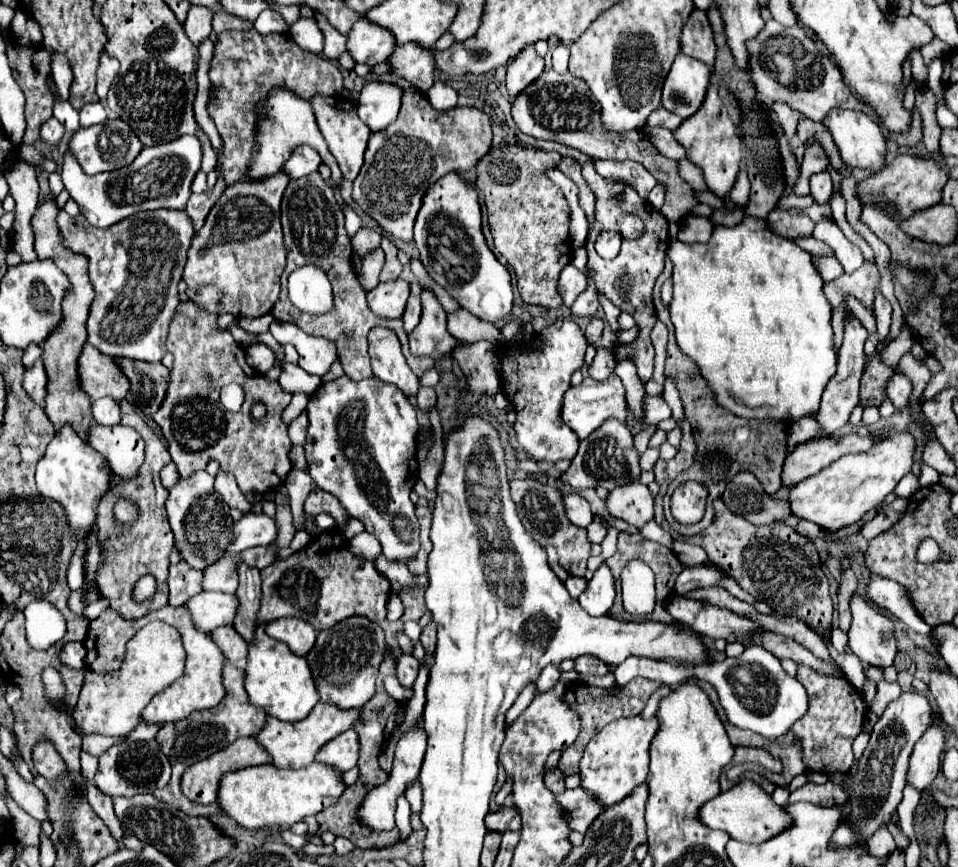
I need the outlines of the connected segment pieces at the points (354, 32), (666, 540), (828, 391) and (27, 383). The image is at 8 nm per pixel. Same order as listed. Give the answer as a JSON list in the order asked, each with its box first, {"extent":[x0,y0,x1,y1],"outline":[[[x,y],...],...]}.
[{"extent":[347,17,397,65],"outline":[[[365,17],[353,25],[347,41],[347,51],[353,55],[353,59],[357,63],[369,63],[369,65],[385,61],[395,47],[397,41],[393,33],[387,31],[387,27],[379,27],[367,21]]]},{"extent":[641,521,673,549],"outline":[[[649,521],[645,527],[641,527],[641,535],[647,537],[647,539],[653,539],[659,545],[665,545],[665,547],[673,549],[673,545],[671,545],[673,543],[673,537],[667,531],[663,531],[655,521]]]},{"extent":[815,325,869,435],"outline":[[[847,325],[845,329],[845,337],[843,337],[843,345],[839,349],[839,361],[837,361],[837,371],[831,377],[831,381],[827,383],[823,397],[821,397],[821,405],[819,411],[815,415],[817,423],[821,425],[821,431],[831,435],[835,429],[843,427],[849,421],[849,415],[853,411],[853,407],[859,403],[859,379],[861,379],[861,369],[863,369],[863,345],[867,341],[869,333],[863,325]]]},{"extent":[23,361,47,405],"outline":[[[35,361],[35,365],[31,369],[25,371],[25,379],[23,379],[23,387],[29,393],[29,397],[37,403],[37,405],[45,405],[45,395],[47,395],[47,373],[43,367],[43,361]]]}]

